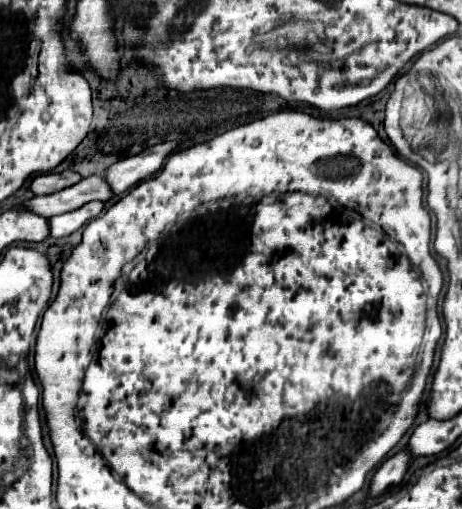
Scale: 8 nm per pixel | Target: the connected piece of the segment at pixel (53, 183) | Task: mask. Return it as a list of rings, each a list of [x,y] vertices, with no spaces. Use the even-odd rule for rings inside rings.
[[[63,171],[63,173],[43,173],[43,175],[37,175],[33,181],[31,181],[31,191],[33,195],[49,195],[49,193],[55,193],[55,191],[61,191],[65,187],[71,187],[75,185],[77,181],[81,181],[81,175],[75,173],[75,171]]]

